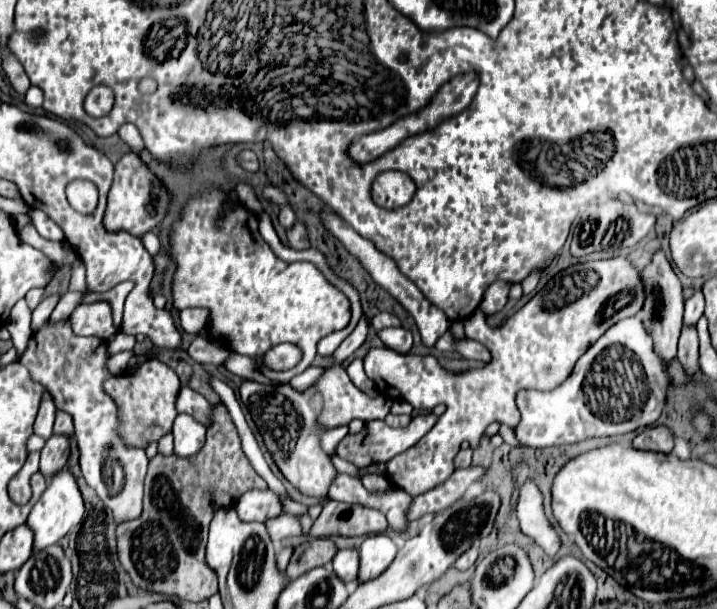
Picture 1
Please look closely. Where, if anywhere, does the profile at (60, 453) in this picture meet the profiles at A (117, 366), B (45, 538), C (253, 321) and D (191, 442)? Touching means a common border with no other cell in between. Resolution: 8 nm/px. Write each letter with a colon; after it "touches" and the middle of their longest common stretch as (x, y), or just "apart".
A: apart
B: touches (57, 473)
C: apart
D: apart

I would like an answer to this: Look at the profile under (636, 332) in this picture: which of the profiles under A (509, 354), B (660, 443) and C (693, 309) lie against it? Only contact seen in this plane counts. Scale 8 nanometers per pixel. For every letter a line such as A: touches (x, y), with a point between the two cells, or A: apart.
A: touches (570, 372)
B: touches (644, 428)
C: apart

